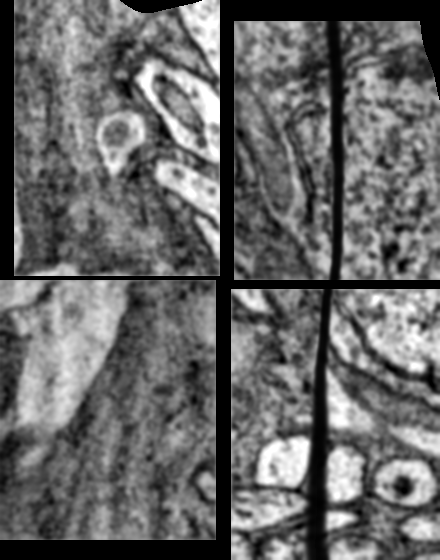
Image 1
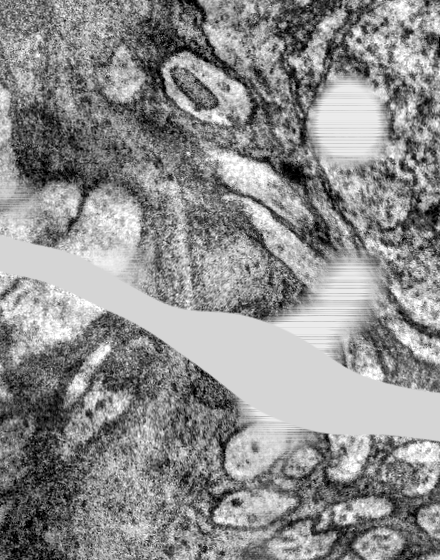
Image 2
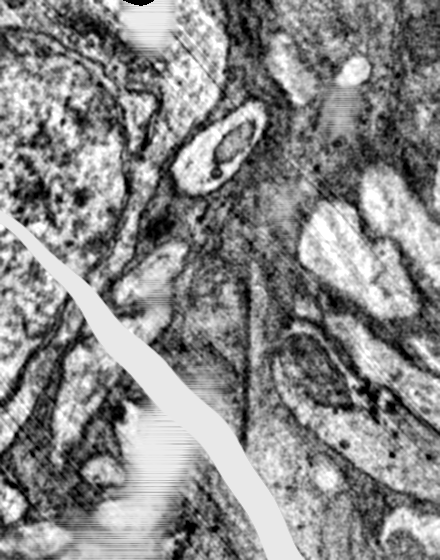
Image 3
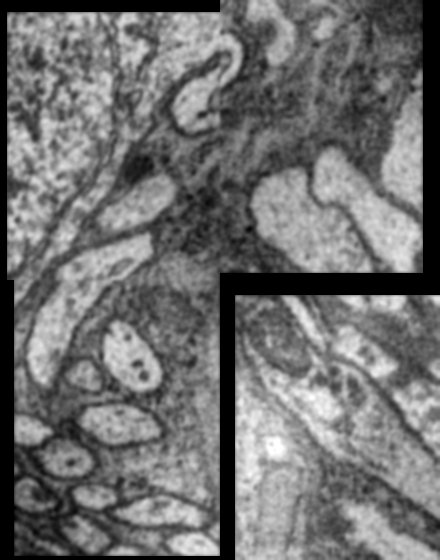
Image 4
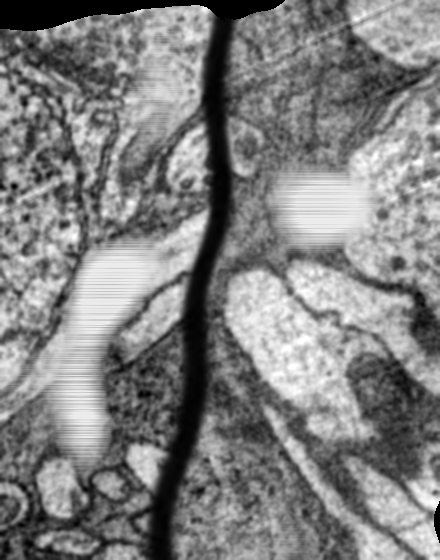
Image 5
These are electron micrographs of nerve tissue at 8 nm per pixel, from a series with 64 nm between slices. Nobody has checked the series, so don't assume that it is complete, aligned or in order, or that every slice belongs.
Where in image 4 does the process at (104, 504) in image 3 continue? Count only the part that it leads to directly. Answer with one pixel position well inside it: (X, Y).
(117, 425)

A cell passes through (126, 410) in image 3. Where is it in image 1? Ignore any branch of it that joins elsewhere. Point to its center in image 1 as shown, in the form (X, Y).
(283, 465)

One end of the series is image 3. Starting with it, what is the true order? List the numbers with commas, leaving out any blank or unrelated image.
3, 4, 2, 5, 1

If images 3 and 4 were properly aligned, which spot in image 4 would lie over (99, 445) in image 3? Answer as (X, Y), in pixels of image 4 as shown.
(78, 347)

